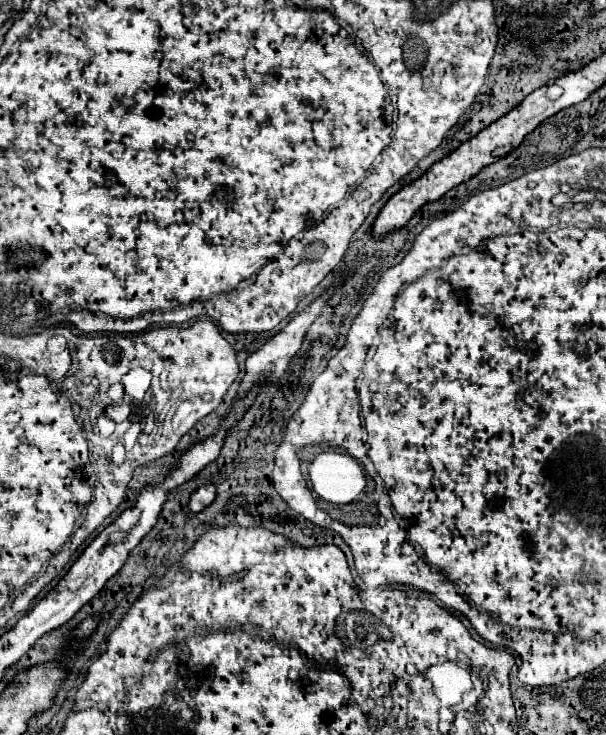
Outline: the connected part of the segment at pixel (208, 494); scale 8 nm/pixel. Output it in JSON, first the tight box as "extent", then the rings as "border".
{"extent":[189,484,215,512],"border":[[[205,484],[199,486],[191,498],[189,498],[189,510],[191,512],[201,512],[205,506],[209,506],[215,500],[215,486],[213,484]]]}

